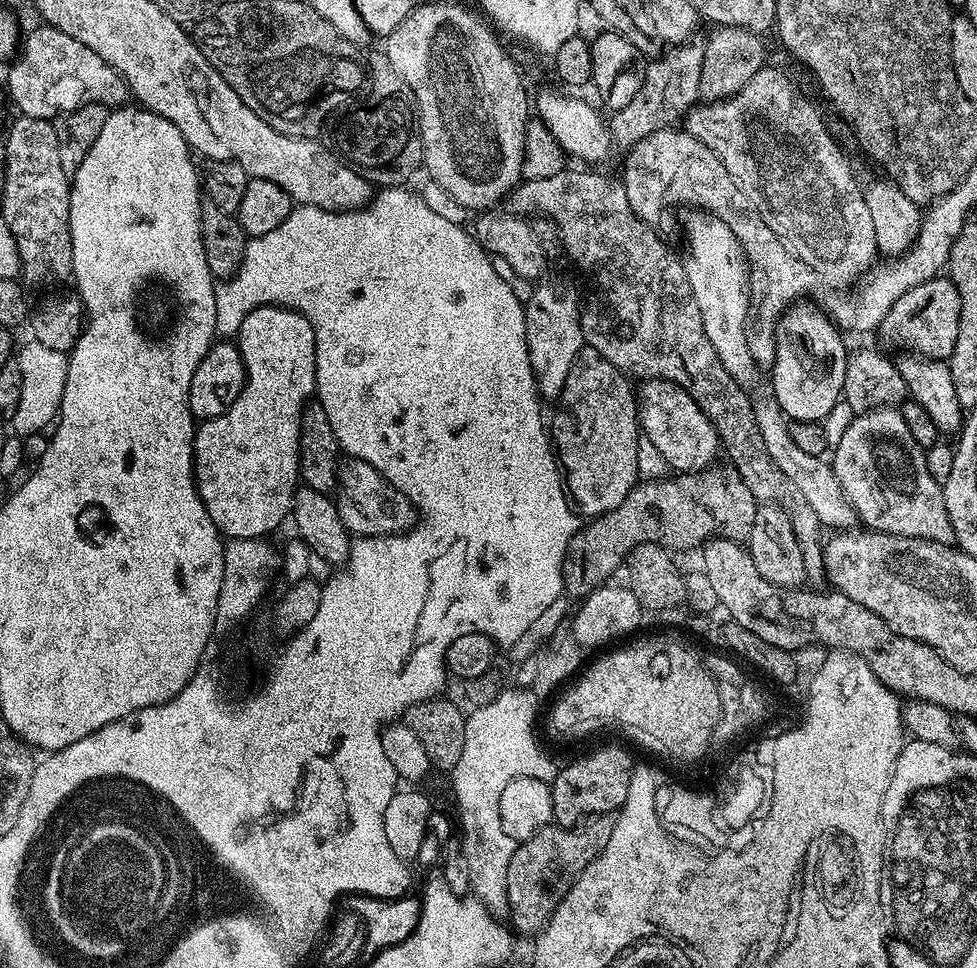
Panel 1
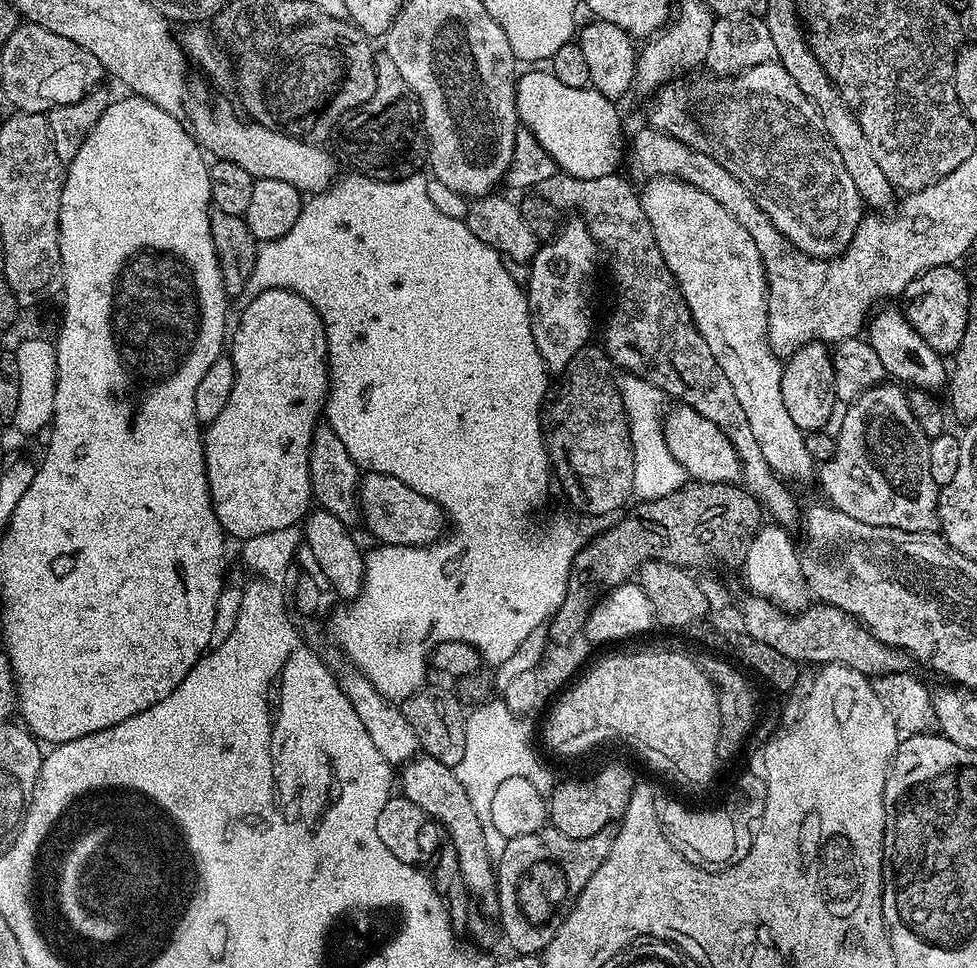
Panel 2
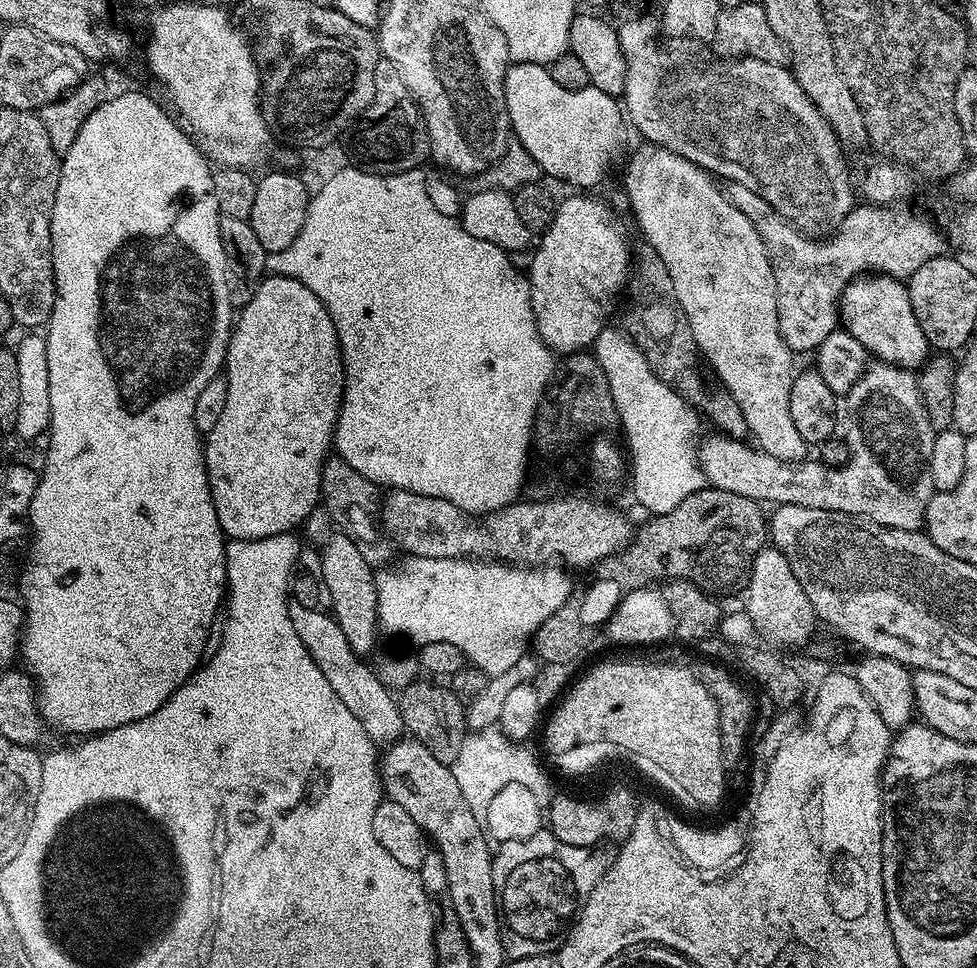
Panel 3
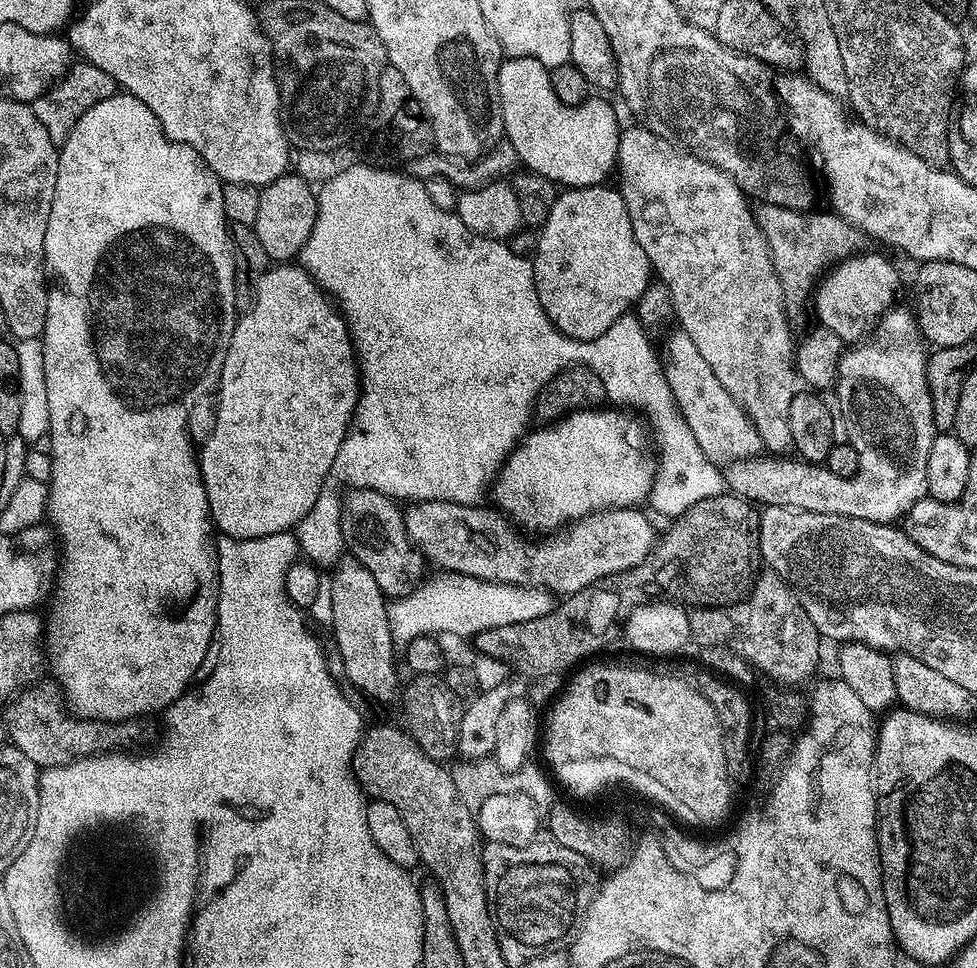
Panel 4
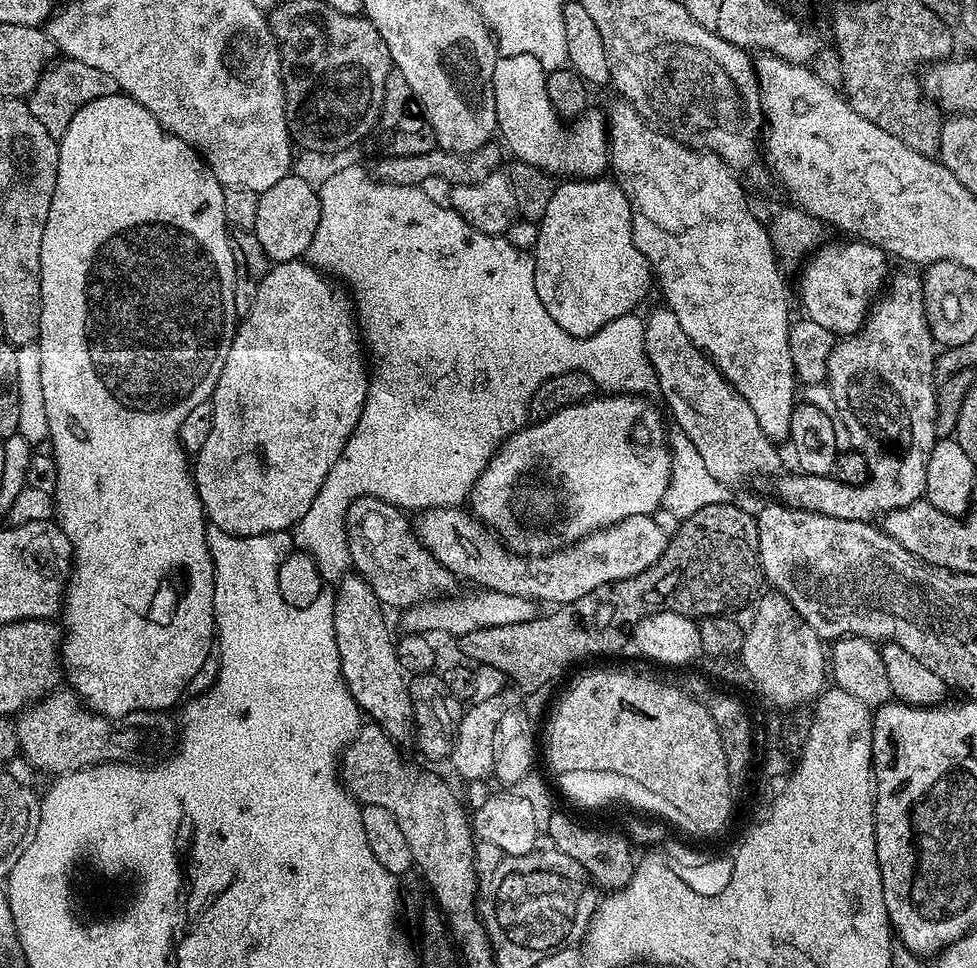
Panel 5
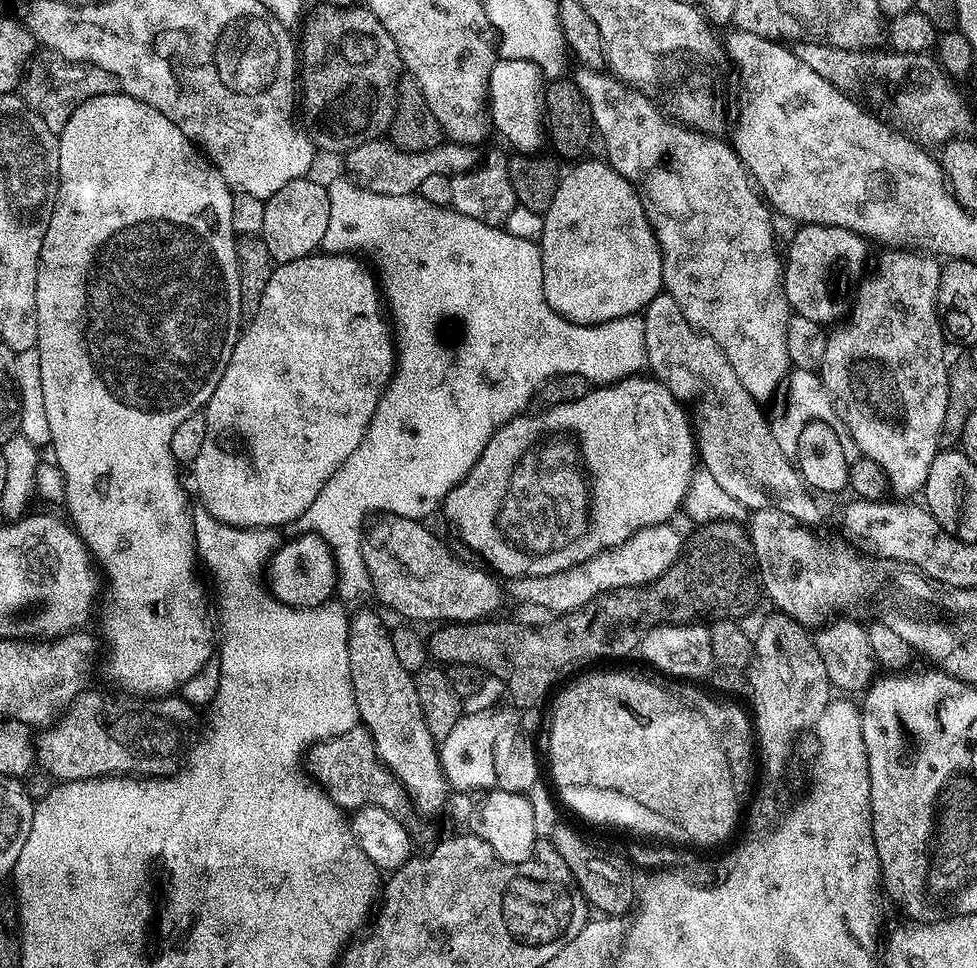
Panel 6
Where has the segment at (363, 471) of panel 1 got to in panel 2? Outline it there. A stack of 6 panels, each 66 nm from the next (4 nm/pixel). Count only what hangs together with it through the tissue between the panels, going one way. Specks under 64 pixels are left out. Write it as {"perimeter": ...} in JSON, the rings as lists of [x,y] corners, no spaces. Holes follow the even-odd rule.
{"perimeter":[[[367,471],[360,482],[358,503],[361,509],[363,524],[365,523],[369,532],[381,545],[387,547],[428,547],[435,544],[443,537],[444,528],[447,529],[448,519],[439,501],[418,494],[411,490],[404,482],[399,482],[397,476],[382,474],[381,472]]]}

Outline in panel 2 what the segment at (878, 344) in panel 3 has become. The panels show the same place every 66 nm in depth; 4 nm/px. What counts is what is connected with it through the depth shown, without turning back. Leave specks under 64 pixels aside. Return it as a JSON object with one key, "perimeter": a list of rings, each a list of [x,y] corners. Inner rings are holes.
{"perimeter":[[[892,306],[881,307],[866,325],[868,345],[874,350],[874,354],[878,354],[885,373],[893,381],[904,386],[924,388],[931,393],[935,393],[936,388],[943,389],[947,385],[950,375],[946,364],[944,368],[945,357],[941,353],[935,352],[928,341],[923,340],[917,334],[907,315],[901,309],[899,312],[896,308],[888,307]]]}

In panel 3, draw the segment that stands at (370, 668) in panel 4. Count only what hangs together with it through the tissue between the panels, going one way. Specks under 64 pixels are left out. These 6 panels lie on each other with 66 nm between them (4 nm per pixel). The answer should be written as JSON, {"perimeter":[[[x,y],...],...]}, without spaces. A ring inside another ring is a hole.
{"perimeter":[[[333,531],[323,541],[322,545],[324,545],[324,549],[320,552],[318,579],[323,591],[326,593],[326,600],[332,603],[332,608],[330,607],[331,615],[335,617],[338,626],[346,634],[346,639],[357,656],[361,658],[367,657],[367,652],[376,644],[376,608],[378,612],[381,607],[380,596],[376,593],[377,573],[375,571],[372,572],[371,566],[368,565],[368,560],[364,557],[365,549],[357,544],[355,540],[351,540],[345,532]]]}

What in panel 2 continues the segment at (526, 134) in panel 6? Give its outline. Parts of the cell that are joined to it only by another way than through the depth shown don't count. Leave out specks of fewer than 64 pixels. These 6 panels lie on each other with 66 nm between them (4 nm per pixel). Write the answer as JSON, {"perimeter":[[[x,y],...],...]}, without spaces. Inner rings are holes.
{"perimeter":[[[532,70],[517,77],[516,81],[516,115],[519,123],[531,130],[539,144],[552,158],[557,167],[569,176],[578,178],[600,178],[613,175],[624,158],[624,141],[622,142],[622,124],[618,107],[607,100],[601,92],[591,87],[578,88],[563,85],[554,78],[551,71]]]}

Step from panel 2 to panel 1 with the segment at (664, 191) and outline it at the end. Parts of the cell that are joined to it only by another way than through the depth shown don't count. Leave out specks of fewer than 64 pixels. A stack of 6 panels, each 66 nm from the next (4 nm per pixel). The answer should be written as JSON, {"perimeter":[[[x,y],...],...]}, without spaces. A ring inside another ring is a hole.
{"perimeter":[[[692,210],[684,220],[684,236],[688,239],[688,253],[682,256],[684,269],[690,290],[694,290],[694,302],[702,310],[706,338],[710,338],[728,373],[742,386],[748,386],[758,369],[751,354],[750,265],[744,246],[727,219],[707,210]],[[765,394],[756,396],[752,401],[754,410],[754,422],[758,426],[758,434],[762,434],[762,442],[766,442],[766,450],[770,453],[770,458],[774,458],[774,466],[790,478],[790,482],[795,482],[798,491],[810,502],[814,514],[818,514],[821,525],[830,530],[852,530],[857,527],[858,517],[852,503],[844,496],[842,486],[834,474],[831,463],[824,456],[806,454],[801,447],[796,446],[792,441],[790,421],[778,406],[775,396]]]}

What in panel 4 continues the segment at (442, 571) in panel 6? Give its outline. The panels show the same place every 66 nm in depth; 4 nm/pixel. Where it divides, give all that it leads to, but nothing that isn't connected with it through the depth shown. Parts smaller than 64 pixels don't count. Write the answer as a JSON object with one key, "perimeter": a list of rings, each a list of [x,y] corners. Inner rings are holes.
{"perimeter":[[[352,486],[348,490],[348,493],[343,493],[340,501],[344,548],[355,556],[358,562],[362,562],[362,566],[366,566],[370,574],[374,574],[374,582],[378,582],[385,597],[407,597],[417,584],[425,579],[426,561],[408,540],[401,505],[373,488]]]}

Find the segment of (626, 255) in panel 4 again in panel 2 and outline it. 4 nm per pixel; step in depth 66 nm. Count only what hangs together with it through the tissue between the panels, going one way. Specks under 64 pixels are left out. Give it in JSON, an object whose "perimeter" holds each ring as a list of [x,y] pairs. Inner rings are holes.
{"perimeter":[[[575,222],[569,228],[561,227],[552,240],[541,243],[536,249],[536,256],[530,261],[532,273],[526,280],[528,294],[528,313],[532,316],[532,333],[534,346],[538,346],[538,354],[542,354],[544,366],[549,373],[559,374],[564,367],[582,350],[592,336],[592,308],[588,299],[592,296],[592,279],[596,276],[596,252],[598,245],[583,223]]]}

